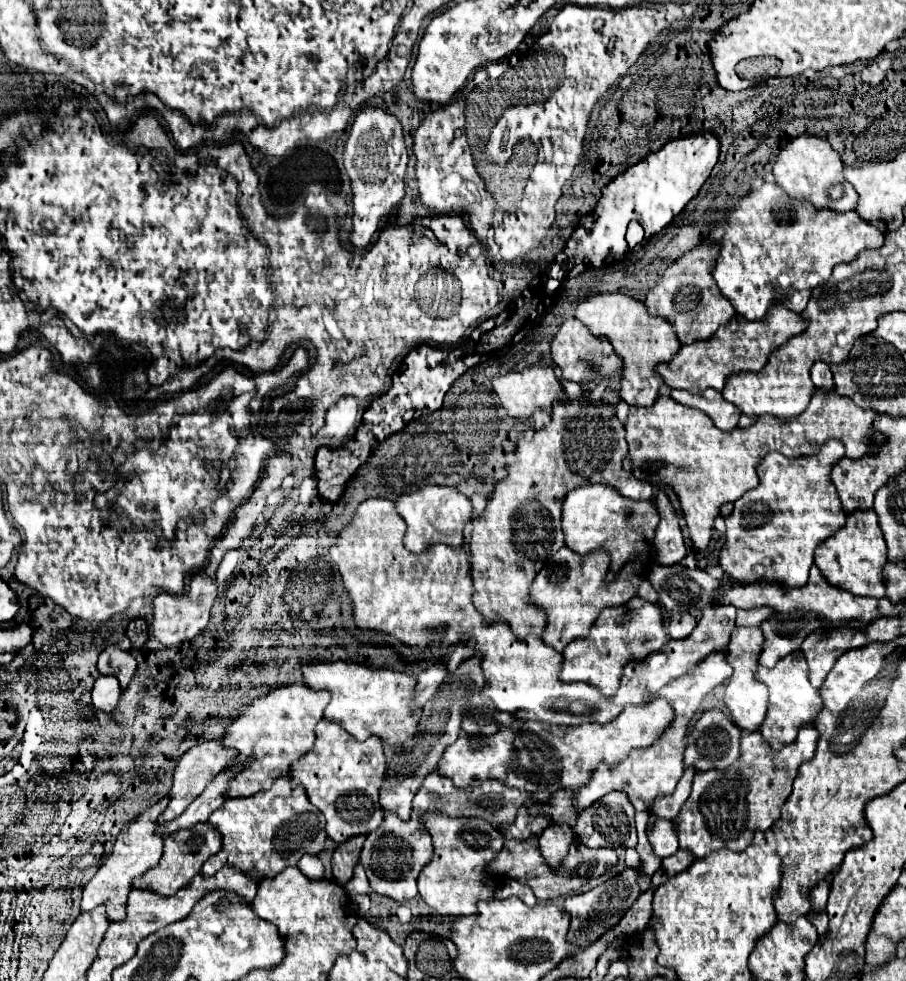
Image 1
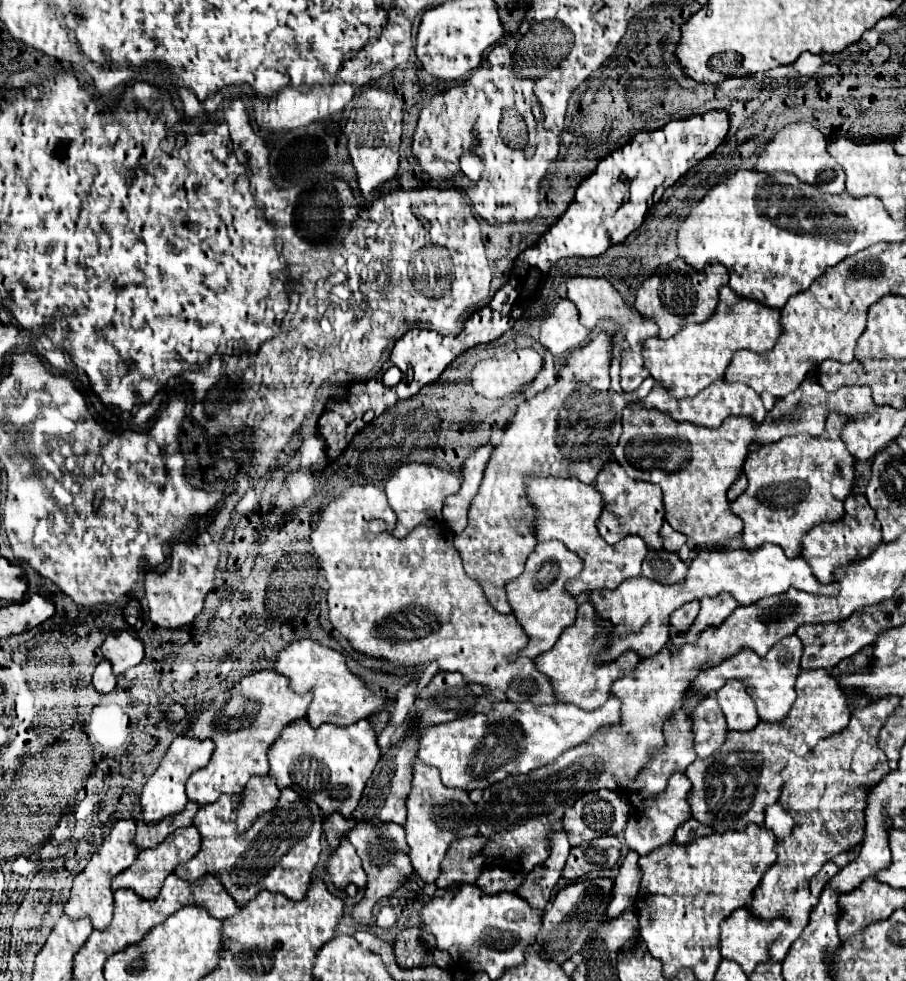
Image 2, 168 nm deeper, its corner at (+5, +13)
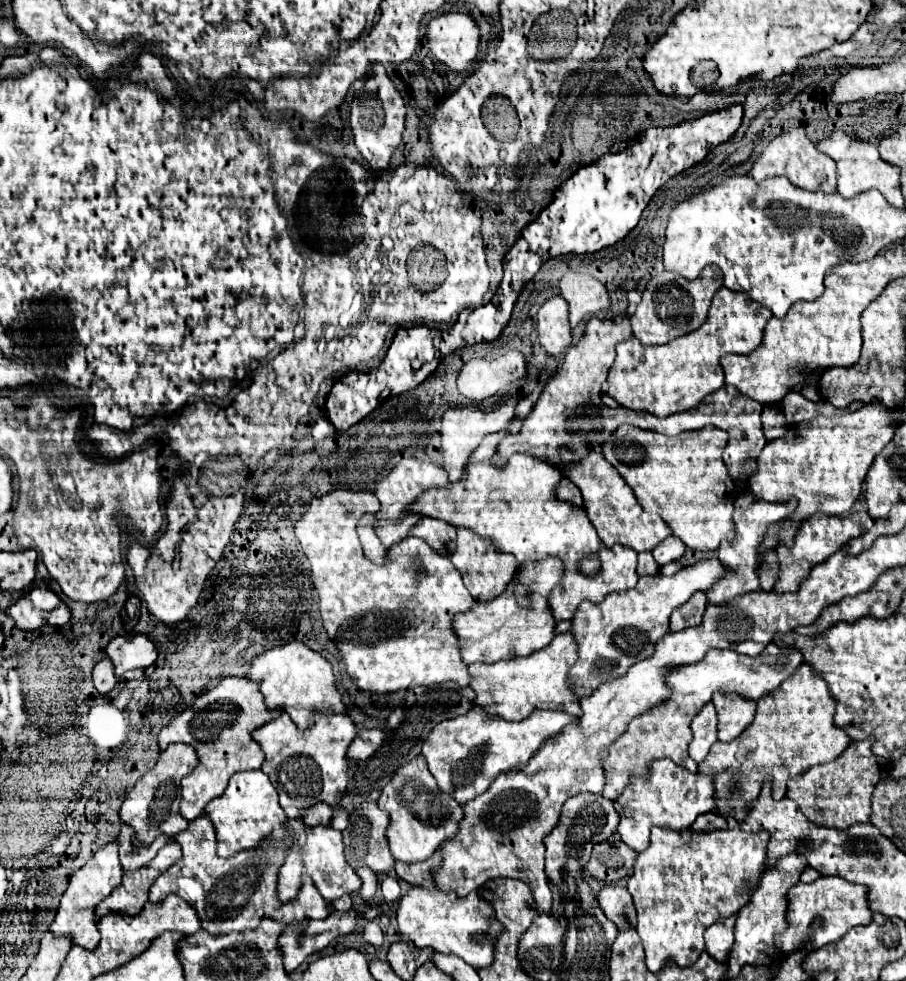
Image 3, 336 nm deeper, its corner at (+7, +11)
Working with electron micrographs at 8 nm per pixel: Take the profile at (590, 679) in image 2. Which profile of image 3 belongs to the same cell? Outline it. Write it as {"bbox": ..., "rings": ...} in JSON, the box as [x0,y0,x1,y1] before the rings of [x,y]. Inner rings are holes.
{"bbox":[470,633,580,721],"rings":[[[560,633],[544,651],[536,651],[528,657],[520,659],[506,659],[498,663],[472,663],[470,687],[476,693],[474,703],[484,707],[492,715],[500,715],[508,721],[526,719],[534,709],[554,709],[554,711],[568,711],[570,715],[580,717],[580,697],[570,687],[568,671],[578,659],[578,643],[574,635]]]}

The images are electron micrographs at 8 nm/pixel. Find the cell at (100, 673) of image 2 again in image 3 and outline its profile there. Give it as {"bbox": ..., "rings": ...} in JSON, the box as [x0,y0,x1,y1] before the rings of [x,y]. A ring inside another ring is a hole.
{"bbox":[92,659,116,695],"rings":[[[102,659],[100,663],[96,663],[92,671],[92,681],[100,695],[108,695],[112,691],[112,687],[116,685],[116,675],[114,675],[114,667],[110,659]]]}

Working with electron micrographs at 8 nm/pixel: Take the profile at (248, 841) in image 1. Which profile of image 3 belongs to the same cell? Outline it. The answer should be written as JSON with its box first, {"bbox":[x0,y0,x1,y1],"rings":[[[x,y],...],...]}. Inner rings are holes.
{"bbox":[150,815,326,935],"rings":[[[200,815],[198,819],[192,819],[188,823],[188,829],[180,831],[174,837],[182,845],[182,859],[176,861],[154,881],[150,901],[160,901],[168,893],[176,893],[184,901],[192,903],[192,907],[196,907],[196,913],[204,923],[204,931],[216,935],[224,931],[252,929],[264,915],[284,923],[294,923],[302,919],[326,919],[326,901],[322,899],[308,875],[302,875],[302,885],[296,899],[288,903],[282,903],[278,899],[278,873],[282,867],[282,859],[294,845],[304,845],[300,841],[306,837],[306,829],[308,825],[302,817],[292,817],[270,835],[266,835],[258,847],[240,851],[228,859],[220,859],[216,855],[214,825],[206,815]]]}

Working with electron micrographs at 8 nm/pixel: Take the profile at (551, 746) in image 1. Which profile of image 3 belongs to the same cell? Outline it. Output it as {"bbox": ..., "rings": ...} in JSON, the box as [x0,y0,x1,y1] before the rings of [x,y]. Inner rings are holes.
{"bbox":[422,707,578,805],"rings":[[[474,707],[466,715],[446,719],[438,723],[426,741],[422,743],[422,755],[428,761],[428,769],[438,781],[442,791],[448,791],[460,805],[484,793],[492,779],[504,771],[528,765],[532,755],[552,737],[556,737],[562,727],[576,723],[578,717],[564,711],[532,711],[530,717],[522,721],[506,721],[496,715],[486,713],[482,707]]]}

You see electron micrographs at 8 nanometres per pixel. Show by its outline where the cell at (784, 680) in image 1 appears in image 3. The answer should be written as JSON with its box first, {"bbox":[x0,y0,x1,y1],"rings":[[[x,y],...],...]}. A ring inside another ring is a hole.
{"bbox":[602,643,804,801],"rings":[[[770,643],[756,657],[742,655],[730,649],[712,649],[706,653],[702,661],[672,671],[672,675],[668,675],[668,685],[672,693],[666,699],[666,703],[654,707],[652,711],[646,711],[644,715],[638,715],[630,723],[628,731],[616,743],[612,743],[608,759],[604,759],[604,769],[608,771],[608,783],[602,795],[614,801],[630,785],[632,777],[648,779],[650,765],[656,759],[670,759],[676,765],[686,767],[690,773],[696,773],[698,763],[692,761],[688,755],[688,745],[692,741],[690,723],[694,715],[702,709],[702,705],[706,705],[712,699],[714,691],[724,691],[724,693],[732,691],[746,699],[756,701],[762,695],[776,691],[782,685],[782,681],[794,675],[794,669],[802,661],[804,657],[796,647],[780,647],[776,643]]]}

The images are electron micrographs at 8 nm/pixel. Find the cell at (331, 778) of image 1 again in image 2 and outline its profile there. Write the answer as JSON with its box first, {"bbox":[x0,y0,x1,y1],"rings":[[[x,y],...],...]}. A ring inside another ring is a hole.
{"bbox":[268,719,380,817],"rings":[[[306,719],[292,721],[282,729],[268,753],[268,775],[276,781],[278,789],[294,789],[296,793],[302,793],[302,797],[314,801],[324,813],[338,811],[344,817],[350,817],[356,809],[364,785],[380,759],[376,733],[366,719],[348,727],[324,723],[318,729],[312,729]]]}

